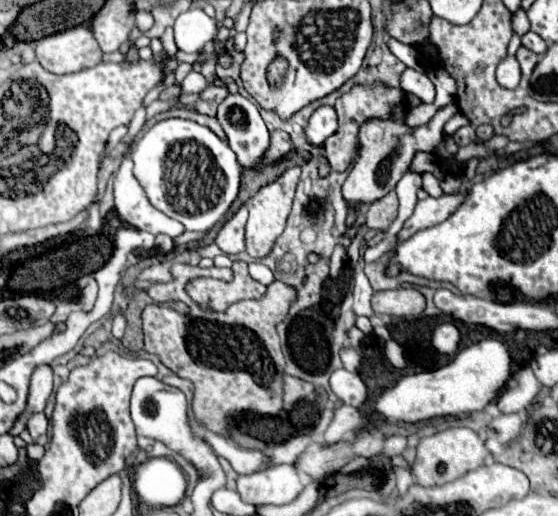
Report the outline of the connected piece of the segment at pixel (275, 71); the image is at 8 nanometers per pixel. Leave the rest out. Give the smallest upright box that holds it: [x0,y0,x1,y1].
[266,56,288,86]

